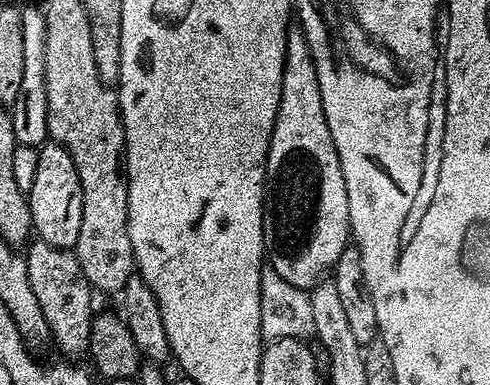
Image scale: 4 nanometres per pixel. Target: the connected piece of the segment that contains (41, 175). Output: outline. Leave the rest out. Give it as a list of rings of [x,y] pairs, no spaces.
[[[46,143],[41,146],[35,183],[31,183],[31,191],[27,196],[36,240],[51,243],[51,247],[76,250],[79,227],[83,224],[83,187],[79,171],[62,145]]]

